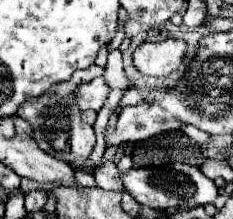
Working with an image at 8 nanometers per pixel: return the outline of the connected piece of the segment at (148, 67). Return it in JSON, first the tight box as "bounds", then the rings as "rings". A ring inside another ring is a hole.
{"bounds":[134,40,186,76],"rings":[[[162,40],[162,42],[144,42],[134,54],[134,68],[146,76],[168,76],[174,72],[186,54],[186,44],[182,40]]]}

